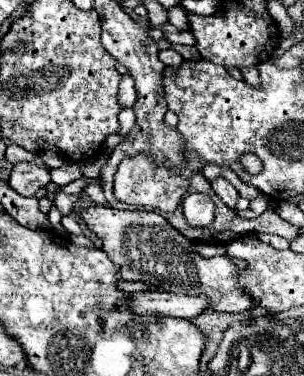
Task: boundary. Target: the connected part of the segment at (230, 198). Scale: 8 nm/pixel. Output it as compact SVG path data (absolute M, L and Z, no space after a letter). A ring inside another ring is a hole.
M215 177L211 182L213 191L223 199L223 203L227 207L235 207L237 199L239 199L239 191L225 179L225 177Z

